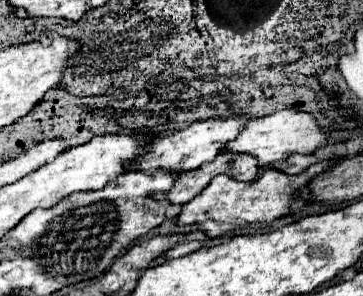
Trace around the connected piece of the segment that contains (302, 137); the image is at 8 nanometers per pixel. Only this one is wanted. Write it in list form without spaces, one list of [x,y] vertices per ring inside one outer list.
[[[286,109],[286,111],[276,111],[276,113],[260,117],[260,119],[250,119],[246,123],[246,127],[242,129],[242,133],[238,133],[238,137],[234,141],[226,143],[224,149],[228,153],[252,155],[252,157],[258,159],[260,167],[268,167],[270,163],[282,161],[282,159],[286,159],[288,155],[294,155],[294,153],[310,155],[322,145],[326,145],[326,135],[320,131],[314,117],[310,113],[302,113],[302,111],[296,111],[296,109]]]

